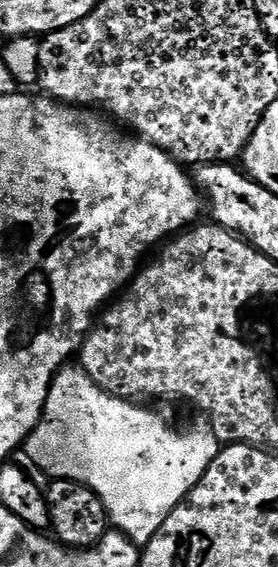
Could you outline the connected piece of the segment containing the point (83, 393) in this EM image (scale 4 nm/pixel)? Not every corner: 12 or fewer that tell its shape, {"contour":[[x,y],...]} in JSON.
{"contour":[[53,377],[22,444],[48,477],[86,484],[137,545],[222,446]]}

